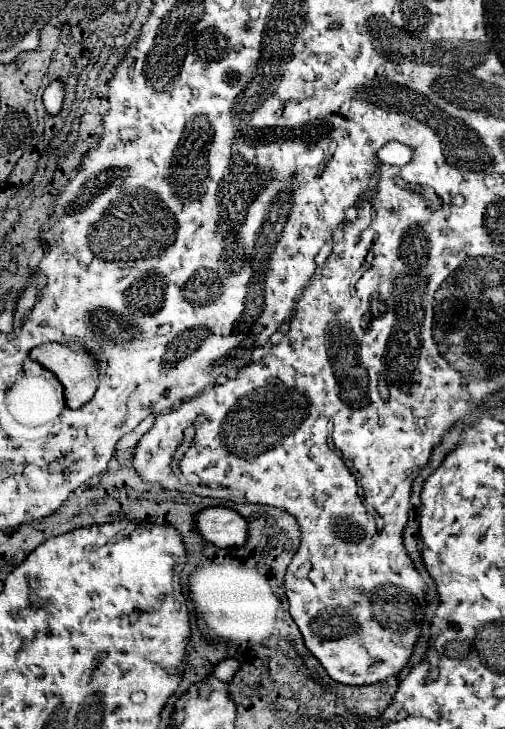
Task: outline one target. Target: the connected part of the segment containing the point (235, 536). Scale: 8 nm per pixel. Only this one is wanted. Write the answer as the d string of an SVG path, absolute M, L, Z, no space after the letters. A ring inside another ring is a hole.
M207 507L195 513L195 529L215 547L241 547L247 541L247 523L227 507Z

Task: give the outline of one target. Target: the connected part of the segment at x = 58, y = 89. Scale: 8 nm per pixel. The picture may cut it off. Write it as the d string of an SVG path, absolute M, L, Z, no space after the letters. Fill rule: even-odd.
M53 81L45 89L43 103L45 103L45 107L47 107L49 113L59 113L61 105L63 105L63 85L61 85L61 81Z

